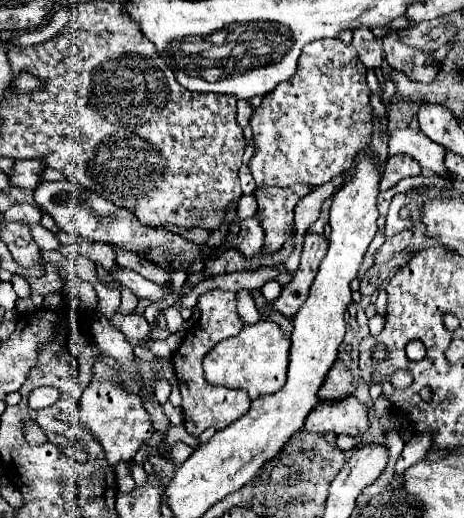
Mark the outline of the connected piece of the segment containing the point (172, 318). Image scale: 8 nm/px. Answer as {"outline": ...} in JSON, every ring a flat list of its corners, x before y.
{"outline":[[177,303,165,310,165,319,167,329,171,333,176,333,184,322,180,314,179,305,177,305]]}

